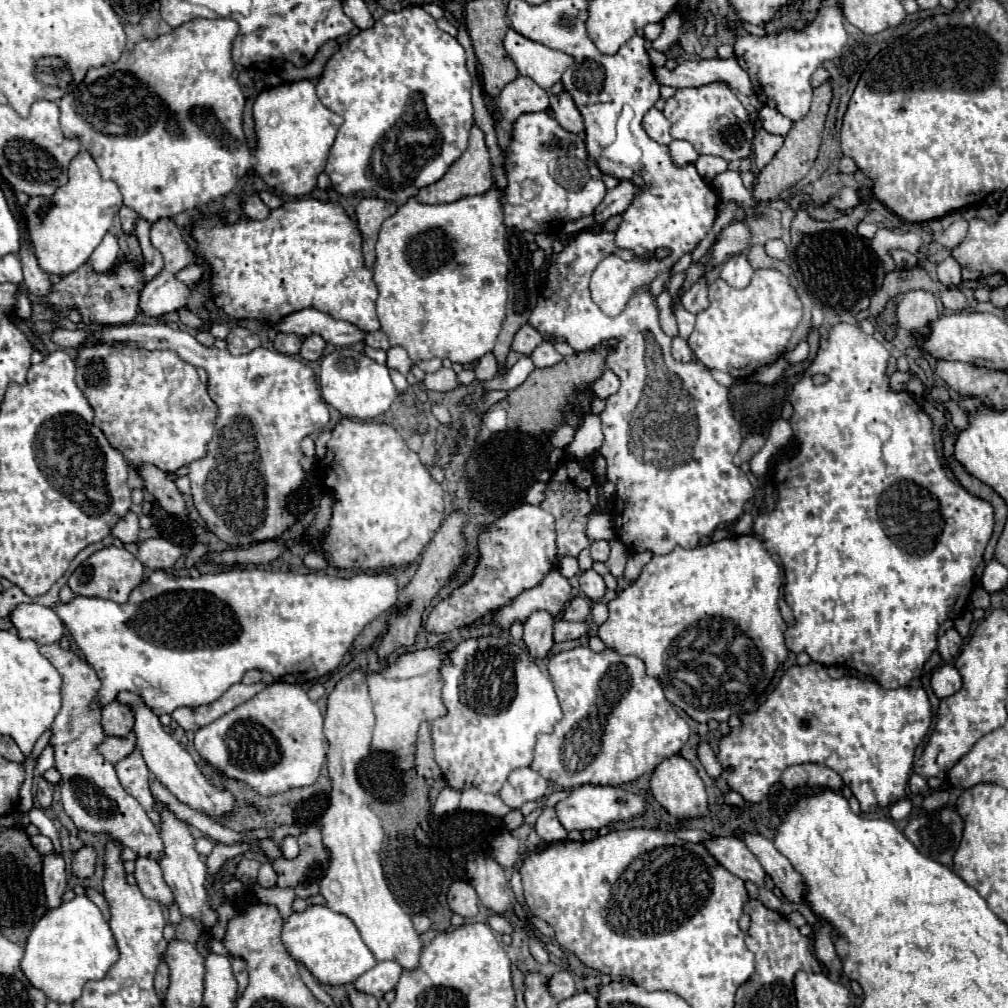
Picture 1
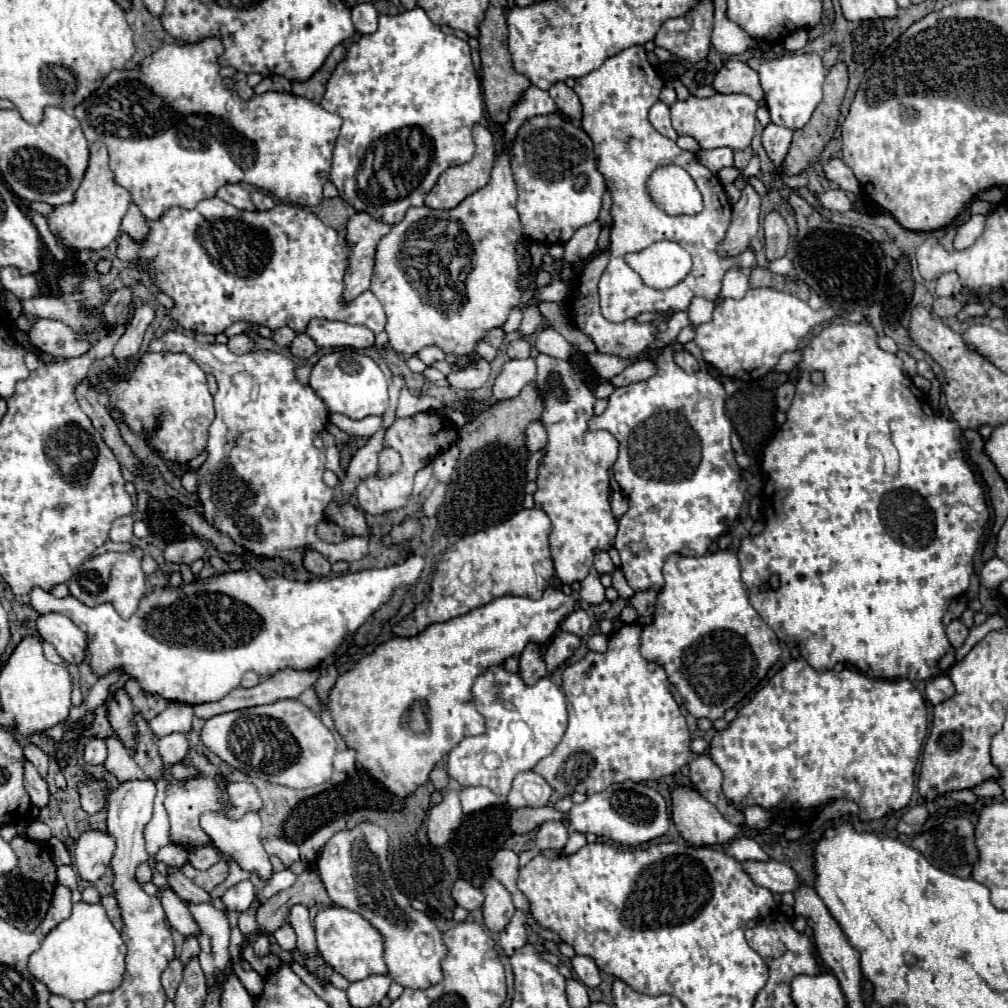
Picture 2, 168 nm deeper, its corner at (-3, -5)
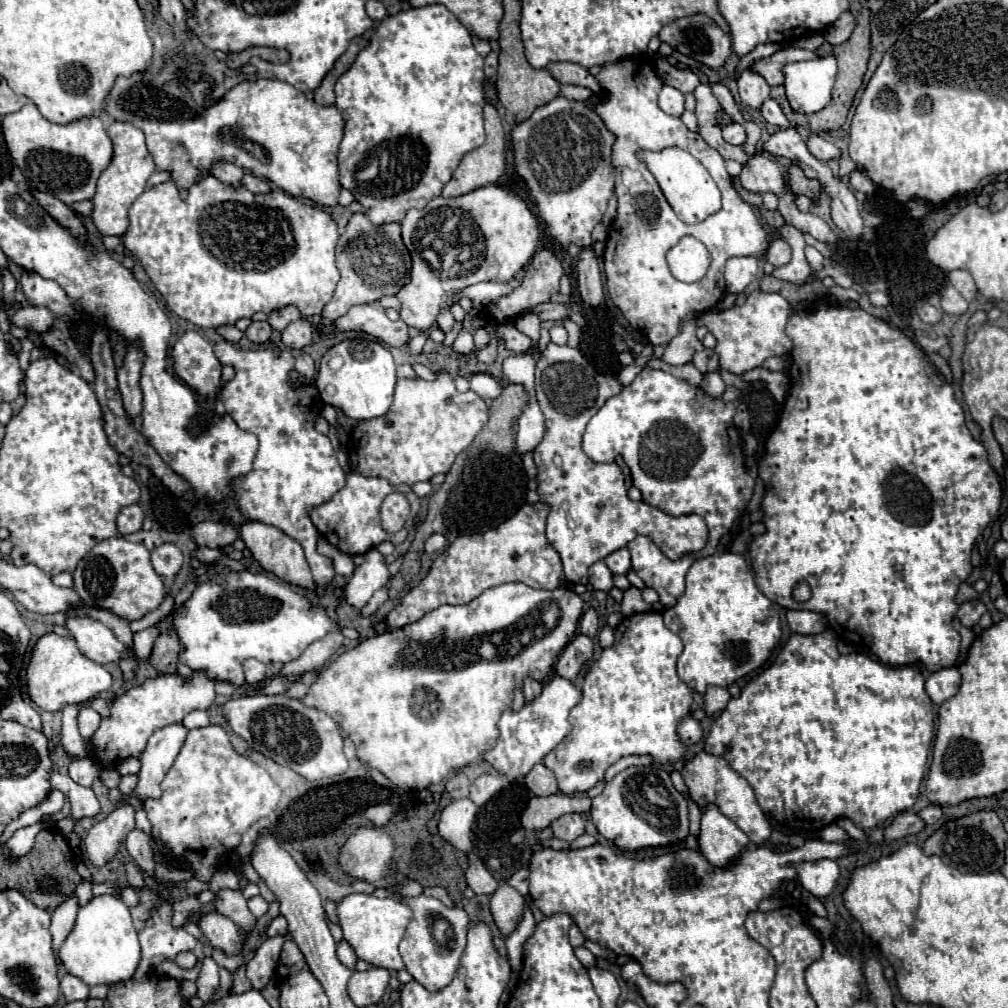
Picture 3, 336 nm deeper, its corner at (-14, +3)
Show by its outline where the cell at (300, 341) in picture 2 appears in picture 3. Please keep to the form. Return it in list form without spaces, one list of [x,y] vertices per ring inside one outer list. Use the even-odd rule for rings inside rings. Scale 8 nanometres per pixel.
[[[298,319],[290,323],[282,333],[282,343],[290,349],[302,349],[312,343],[312,325],[308,319]]]

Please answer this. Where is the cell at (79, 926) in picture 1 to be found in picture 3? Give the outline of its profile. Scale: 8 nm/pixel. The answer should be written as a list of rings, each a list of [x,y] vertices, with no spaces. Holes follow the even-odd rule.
[[[114,895],[90,899],[84,907],[80,907],[76,925],[62,943],[58,959],[70,975],[82,979],[90,987],[128,981],[140,963],[138,933],[132,925],[128,907]]]

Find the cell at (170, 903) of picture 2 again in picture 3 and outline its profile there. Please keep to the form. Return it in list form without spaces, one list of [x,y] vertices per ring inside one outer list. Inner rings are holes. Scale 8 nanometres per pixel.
[[[212,911],[206,915],[200,915],[198,919],[198,927],[202,929],[202,933],[206,935],[206,939],[210,941],[212,947],[222,949],[224,953],[232,955],[232,953],[240,953],[242,949],[242,939],[238,935],[236,925],[232,923],[232,919]]]

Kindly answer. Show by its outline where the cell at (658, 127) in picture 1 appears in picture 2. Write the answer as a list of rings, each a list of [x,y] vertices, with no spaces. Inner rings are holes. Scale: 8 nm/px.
[[[657,101],[651,109],[649,109],[649,121],[651,121],[651,125],[661,133],[661,135],[665,135],[665,137],[669,137],[669,139],[677,139],[677,133],[675,133],[675,129],[673,129],[673,125],[671,125],[671,117],[669,117],[669,107],[665,105],[665,103],[661,103],[661,101]]]

